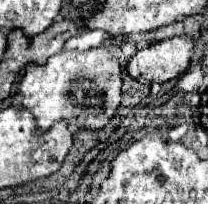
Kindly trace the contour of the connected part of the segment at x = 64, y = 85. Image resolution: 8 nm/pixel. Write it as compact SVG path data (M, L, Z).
M107 47L87 51L71 49L51 57L45 65L27 65L19 93L23 95L21 103L35 115L41 131L47 131L57 119L65 119L73 131L101 129L119 107L121 81L121 65Z

